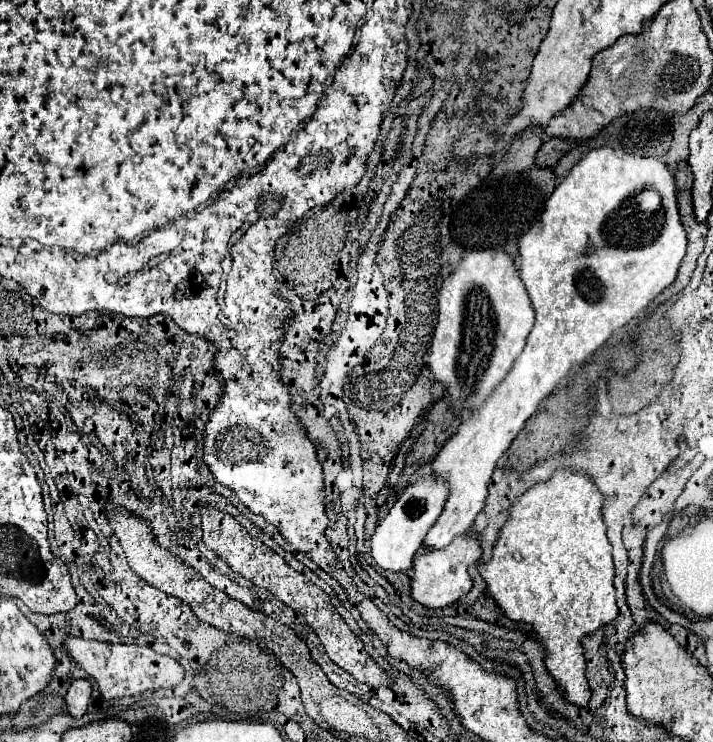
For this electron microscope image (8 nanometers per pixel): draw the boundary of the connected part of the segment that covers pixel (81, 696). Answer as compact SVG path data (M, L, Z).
M76 679L72 681L68 693L66 693L66 707L72 717L82 717L86 713L86 707L90 703L92 695L92 683L88 679Z

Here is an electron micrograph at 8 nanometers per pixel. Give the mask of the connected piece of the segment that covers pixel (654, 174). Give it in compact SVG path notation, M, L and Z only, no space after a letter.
M600 147L600 149L592 149L586 157L582 157L572 169L570 173L556 185L554 193L550 195L550 199L546 201L544 205L544 211L540 215L540 219L530 227L528 233L524 233L520 237L520 275L522 275L522 281L526 285L526 291L530 295L530 301L534 305L534 311L536 311L536 323L534 323L534 329L530 331L528 339L526 339L526 347L524 351L520 353L520 357L514 361L512 365L512 371L506 375L506 379L498 385L498 389L494 389L494 393L488 397L486 405L480 407L478 413L474 413L474 417L470 417L470 421L464 421L458 429L458 433L442 447L442 451L436 455L436 459L432 461L432 469L434 473L446 473L448 475L448 487L450 487L450 497L444 505L444 511L442 515L438 517L438 521L434 523L434 527L428 531L426 539L424 539L424 547L426 549L442 549L446 547L454 537L466 533L476 515L482 511L484 507L484 501L488 497L488 483L492 479L492 473L496 469L496 463L498 459L504 455L504 451L510 447L512 439L522 431L526 419L538 409L540 401L546 399L554 387L572 371L574 365L582 365L584 361L588 361L596 349L600 349L614 331L618 331L620 327L624 327L626 323L630 323L632 319L638 317L640 311L644 311L652 299L656 299L674 279L676 279L676 273L678 273L678 265L682 261L682 257L686 255L686 245L688 245L688 239L686 239L686 231L684 231L684 225L680 221L680 213L678 213L678 197L676 197L676 179L674 179L674 171L660 159L656 157L640 157L640 155L634 155L634 153L626 153L622 149L612 149L612 147Z

